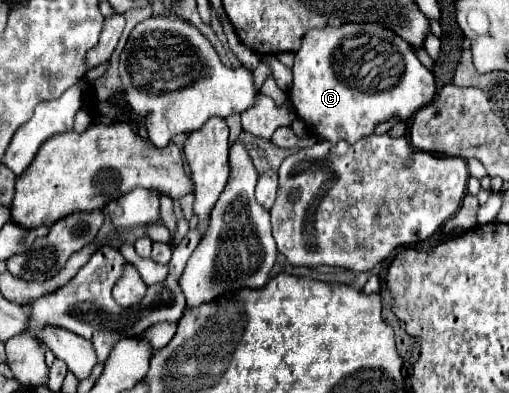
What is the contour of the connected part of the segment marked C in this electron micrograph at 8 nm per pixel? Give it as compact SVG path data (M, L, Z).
M341 24L339 28L315 28L311 32L307 32L307 36L303 36L301 40L301 48L295 52L295 64L293 64L293 84L289 88L289 102L293 104L295 108L295 114L307 124L307 130L311 134L315 134L317 138L321 140L327 140L327 142L339 142L339 140L347 140L349 144L355 144L357 140L361 140L363 136L369 136L373 134L375 126L381 124L381 122L389 122L393 118L401 120L401 122L407 122L417 110L425 108L427 104L433 102L435 98L435 78L431 74L431 70L427 70L415 56L413 48L403 42L401 36L395 36L395 32L391 32L389 28L383 28L381 24Z

